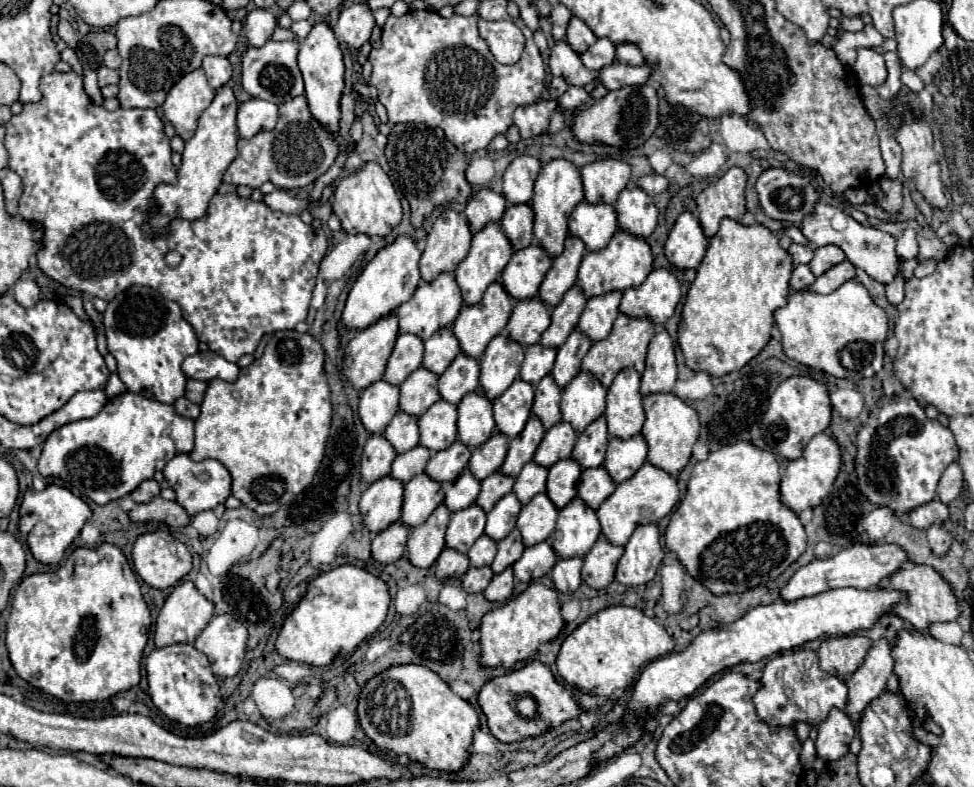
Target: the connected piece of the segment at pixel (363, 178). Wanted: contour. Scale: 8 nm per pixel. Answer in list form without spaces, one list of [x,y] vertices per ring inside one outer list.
[[[367,163],[363,169],[355,171],[355,175],[341,179],[335,187],[331,205],[347,233],[365,233],[369,237],[389,235],[391,229],[401,221],[400,196],[389,175],[377,163]]]

